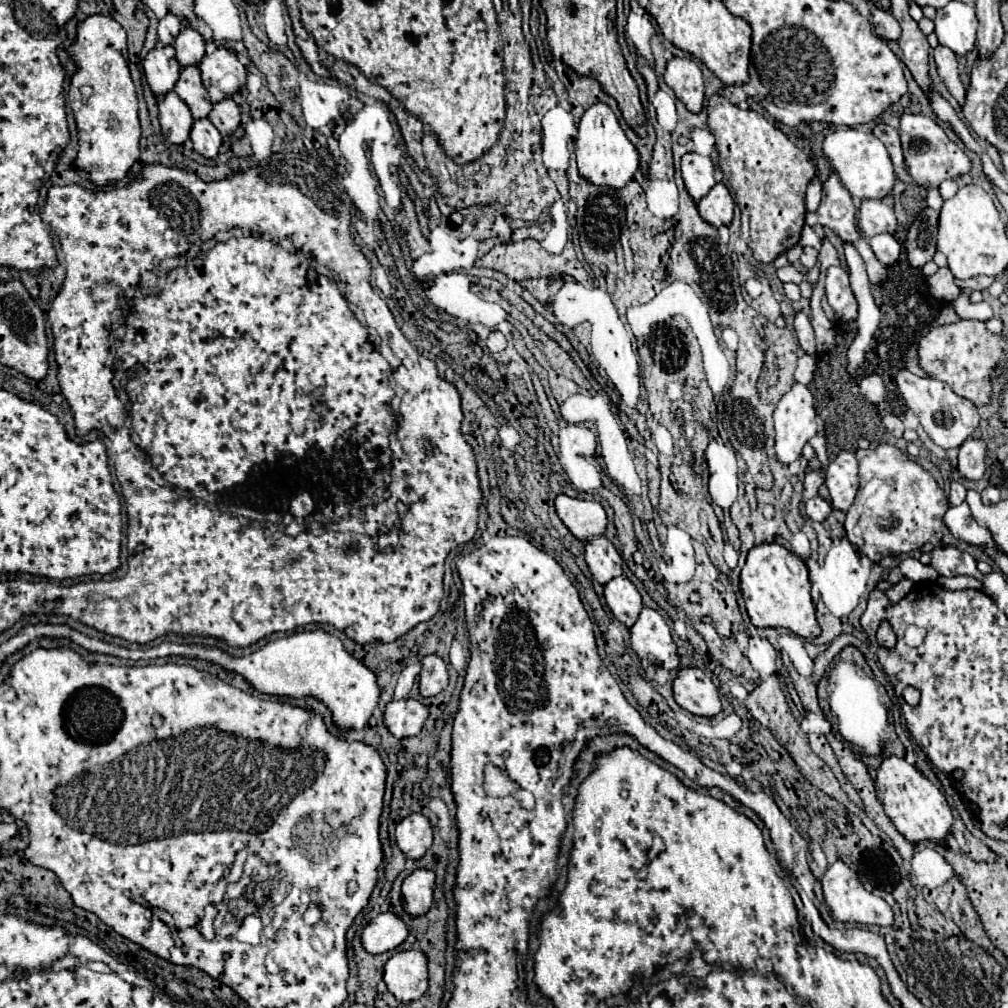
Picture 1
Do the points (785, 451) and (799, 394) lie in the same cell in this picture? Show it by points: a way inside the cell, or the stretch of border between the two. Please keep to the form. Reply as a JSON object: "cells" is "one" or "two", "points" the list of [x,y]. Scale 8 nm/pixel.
{"cells":"one","points":[[797,408]]}

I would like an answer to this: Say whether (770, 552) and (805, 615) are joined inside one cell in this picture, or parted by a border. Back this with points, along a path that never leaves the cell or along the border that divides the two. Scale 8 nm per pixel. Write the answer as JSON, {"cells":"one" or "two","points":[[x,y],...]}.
{"cells":"one","points":[[781,577]]}

